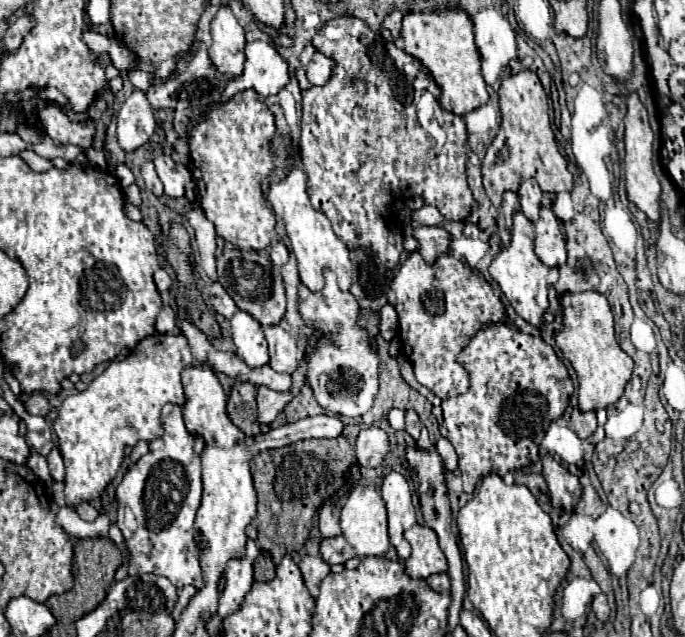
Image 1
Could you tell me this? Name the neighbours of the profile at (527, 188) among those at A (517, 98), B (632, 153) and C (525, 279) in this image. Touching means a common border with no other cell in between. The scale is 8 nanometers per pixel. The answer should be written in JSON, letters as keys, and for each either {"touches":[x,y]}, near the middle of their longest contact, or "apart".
{"A":{"touches":[535,181]},"B":"apart","C":{"touches":[527,217]}}

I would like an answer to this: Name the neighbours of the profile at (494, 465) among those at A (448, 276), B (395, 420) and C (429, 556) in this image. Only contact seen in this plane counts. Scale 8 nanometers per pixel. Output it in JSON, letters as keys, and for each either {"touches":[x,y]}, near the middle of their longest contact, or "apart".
{"A":{"touches":[464,365]},"B":"apart","C":"apart"}

